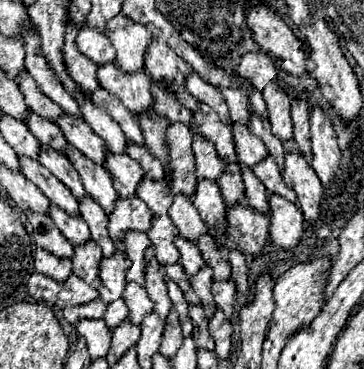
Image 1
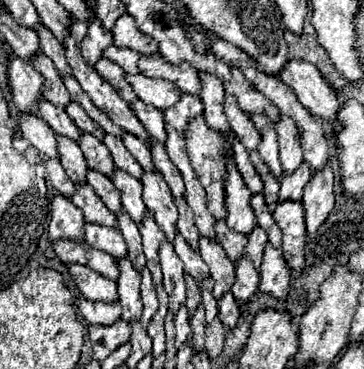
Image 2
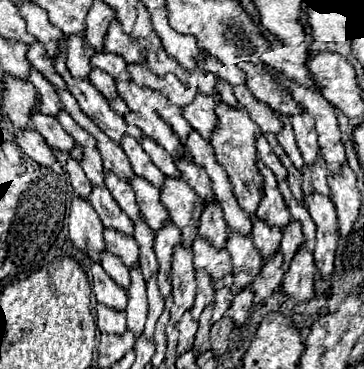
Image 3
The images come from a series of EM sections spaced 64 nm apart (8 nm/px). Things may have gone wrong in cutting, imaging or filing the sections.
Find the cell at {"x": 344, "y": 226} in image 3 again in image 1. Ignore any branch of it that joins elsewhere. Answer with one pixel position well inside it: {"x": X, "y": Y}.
{"x": 325, "y": 147}

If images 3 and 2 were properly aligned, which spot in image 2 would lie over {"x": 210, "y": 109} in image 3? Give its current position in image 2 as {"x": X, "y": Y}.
{"x": 197, "y": 118}

